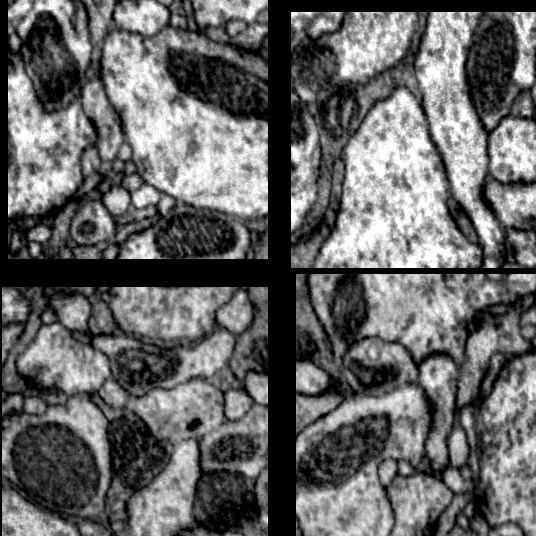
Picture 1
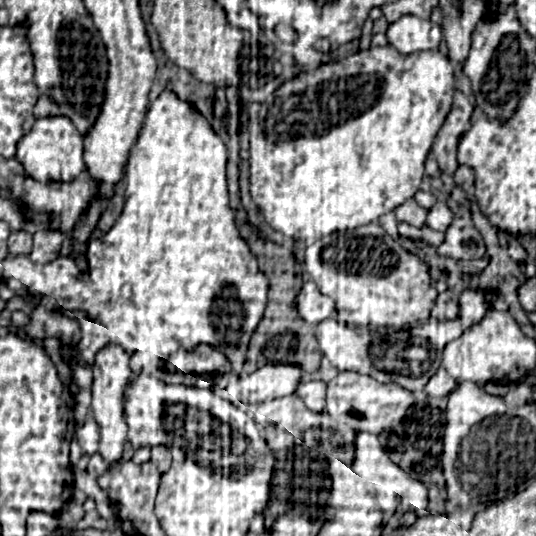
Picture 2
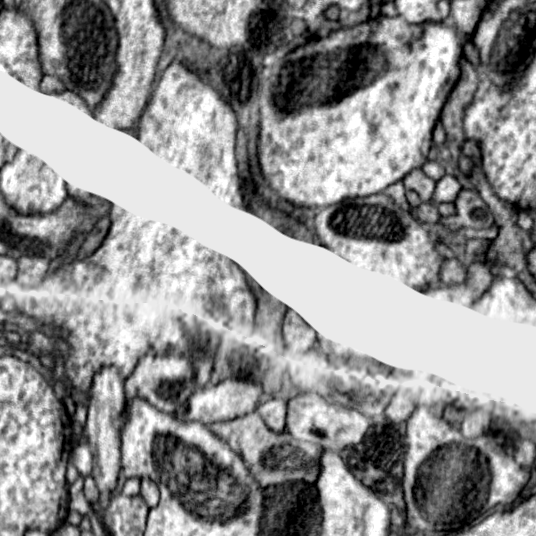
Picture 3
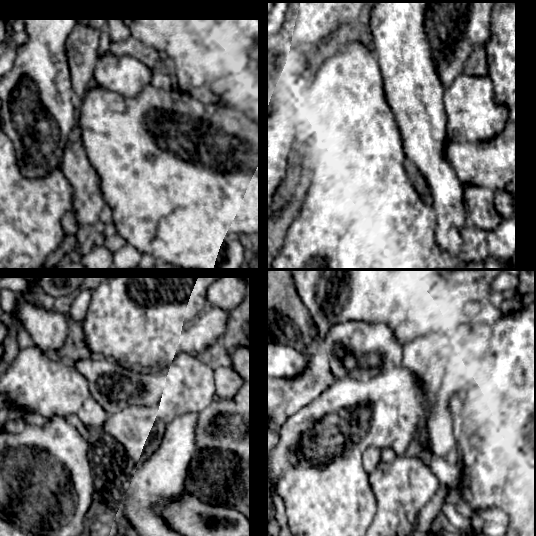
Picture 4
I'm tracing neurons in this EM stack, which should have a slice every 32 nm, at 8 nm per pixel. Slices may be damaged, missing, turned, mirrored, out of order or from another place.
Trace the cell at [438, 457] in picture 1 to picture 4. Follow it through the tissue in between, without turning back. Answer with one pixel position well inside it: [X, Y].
[425, 355]

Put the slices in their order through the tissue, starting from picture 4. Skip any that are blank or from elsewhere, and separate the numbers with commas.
4, 1, 2, 3

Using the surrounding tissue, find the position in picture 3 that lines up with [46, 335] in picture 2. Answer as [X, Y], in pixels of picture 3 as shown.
[42, 354]

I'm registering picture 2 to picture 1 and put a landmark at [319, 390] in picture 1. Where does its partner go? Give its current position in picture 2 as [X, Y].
[257, 393]

